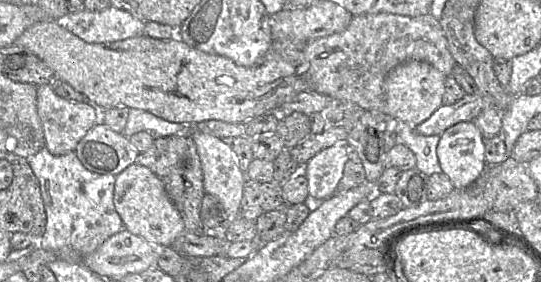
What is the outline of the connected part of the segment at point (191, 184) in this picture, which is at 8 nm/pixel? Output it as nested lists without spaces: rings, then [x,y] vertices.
[[[191,132],[155,138],[146,151],[139,153],[135,164],[147,167],[162,181],[168,197],[183,219],[185,232],[203,235],[204,225],[200,218],[200,207],[205,195],[203,170]]]

